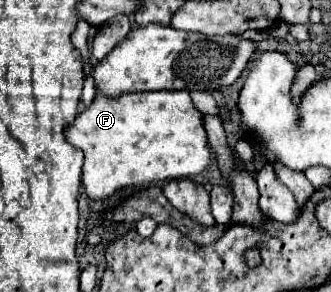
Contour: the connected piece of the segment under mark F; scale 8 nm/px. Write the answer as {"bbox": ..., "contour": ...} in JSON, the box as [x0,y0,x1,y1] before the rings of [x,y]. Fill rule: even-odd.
{"bbox":[65,91,211,201],"contour":[[[141,91],[119,97],[97,93],[93,103],[65,129],[65,137],[85,153],[83,185],[89,199],[107,201],[127,187],[149,187],[151,183],[159,185],[169,179],[201,173],[211,159],[201,115],[203,113],[193,107],[189,91]]]}

